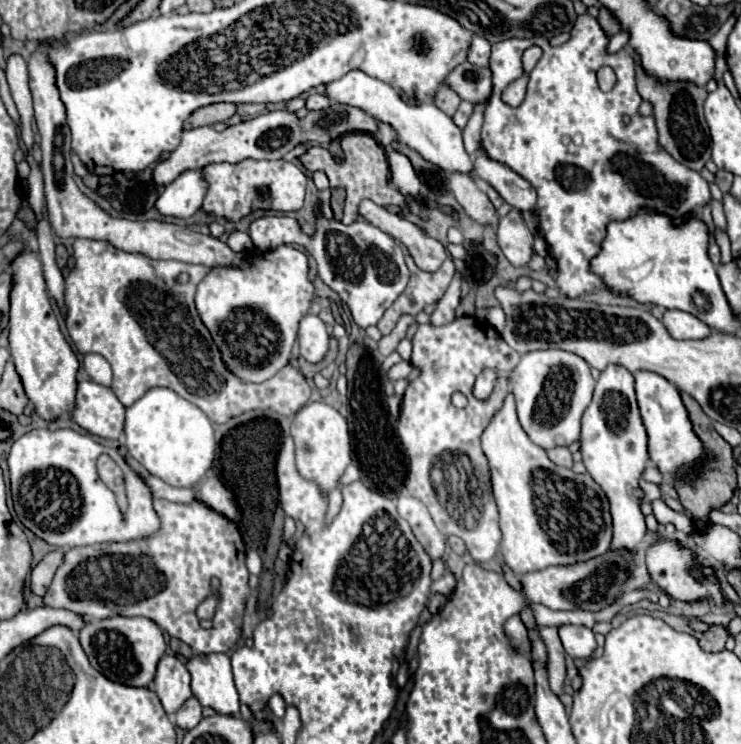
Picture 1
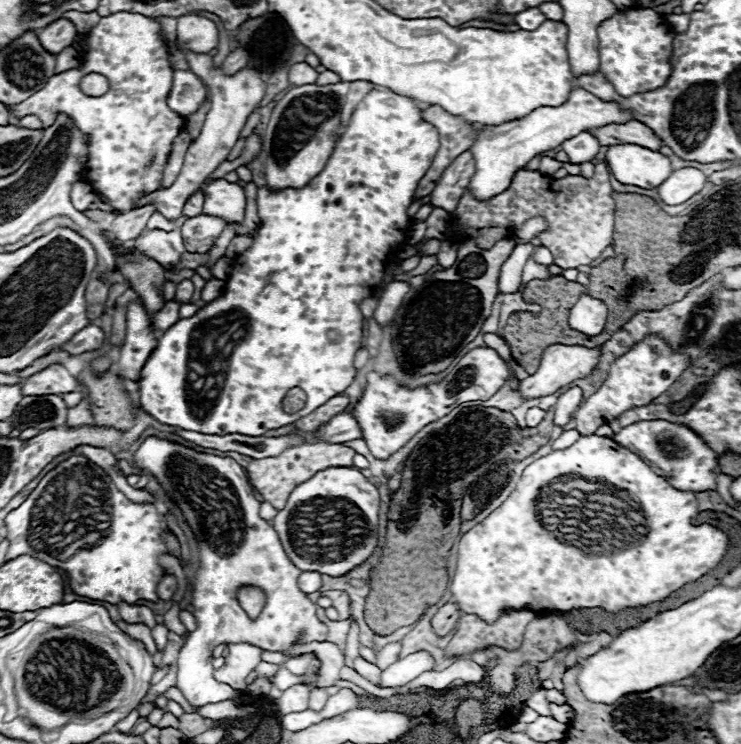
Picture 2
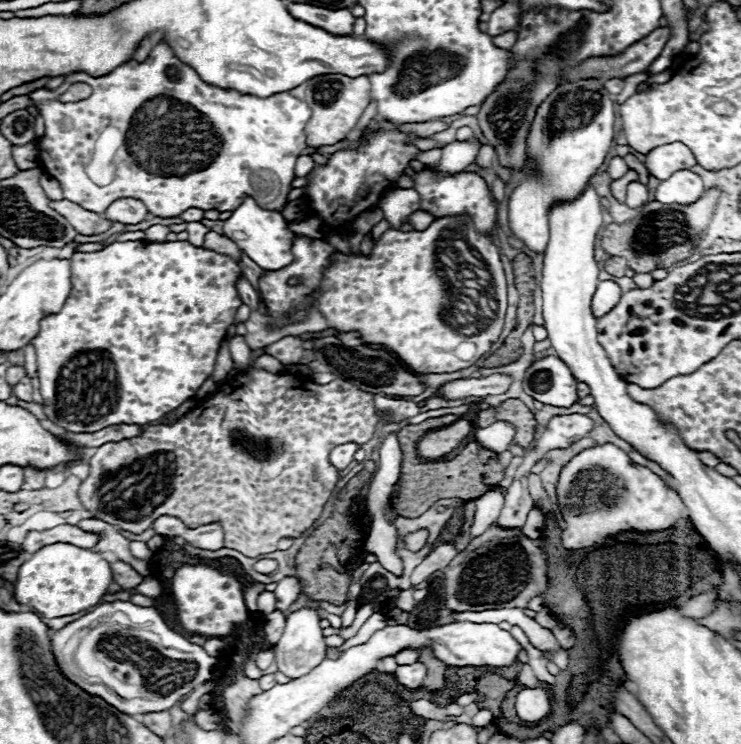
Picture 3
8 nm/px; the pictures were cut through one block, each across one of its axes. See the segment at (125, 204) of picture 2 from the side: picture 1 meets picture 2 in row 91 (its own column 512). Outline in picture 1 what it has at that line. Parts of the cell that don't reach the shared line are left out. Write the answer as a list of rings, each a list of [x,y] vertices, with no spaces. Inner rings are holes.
[[[582,14],[576,18],[574,28],[570,30],[570,40],[562,46],[550,46],[544,38],[512,38],[510,42],[494,44],[490,56],[494,90],[484,112],[482,150],[488,158],[506,164],[536,188],[540,232],[550,246],[550,254],[558,262],[558,286],[564,296],[582,296],[602,288],[598,278],[590,274],[588,264],[590,258],[600,250],[600,242],[606,234],[606,222],[614,218],[628,218],[638,208],[658,210],[680,222],[690,212],[698,212],[710,200],[708,182],[698,172],[682,166],[680,162],[674,162],[674,158],[670,158],[670,154],[658,146],[654,118],[644,118],[638,114],[642,98],[636,92],[636,70],[630,50],[622,48],[618,54],[606,54],[606,46],[608,38],[604,36],[598,20]],[[522,46],[540,46],[542,58],[530,72],[526,100],[518,108],[510,108],[502,102],[500,96],[502,90],[520,76]],[[602,66],[610,66],[616,72],[616,84],[610,92],[602,92],[596,82],[596,72]],[[624,116],[632,118],[630,124],[622,122]]]

